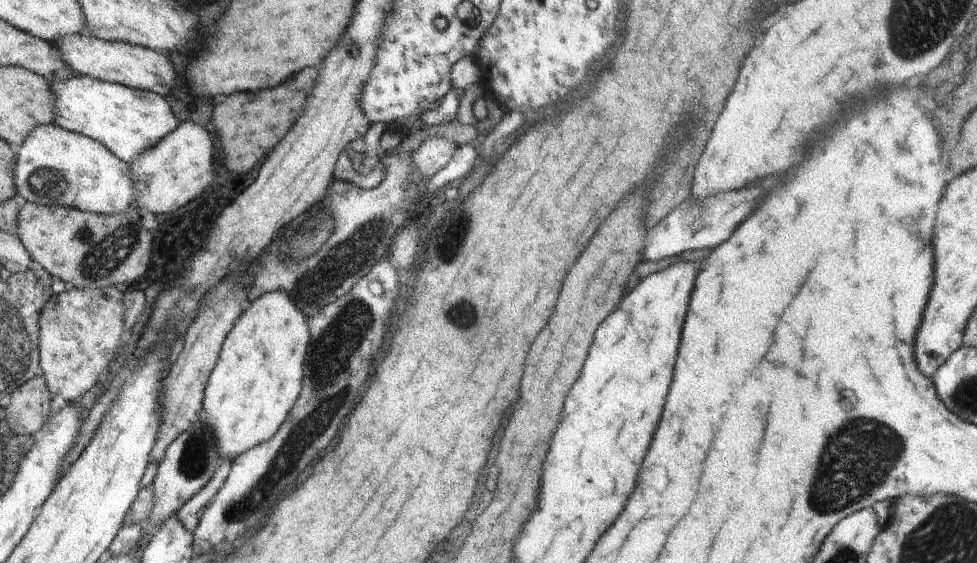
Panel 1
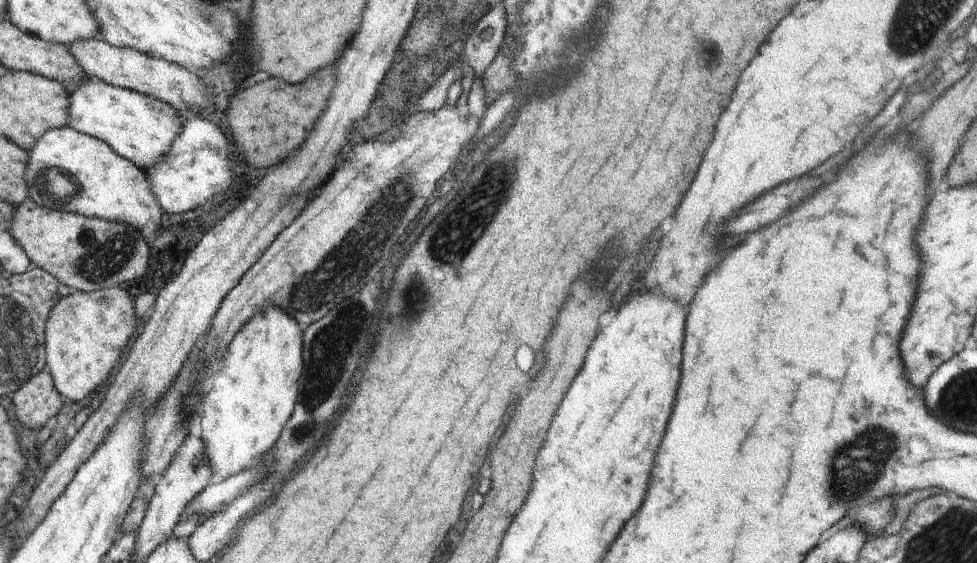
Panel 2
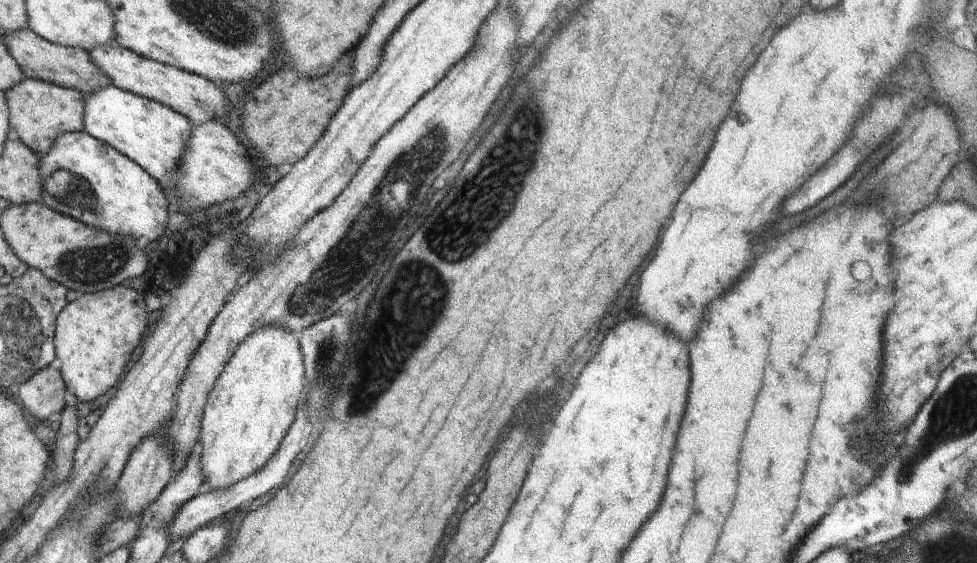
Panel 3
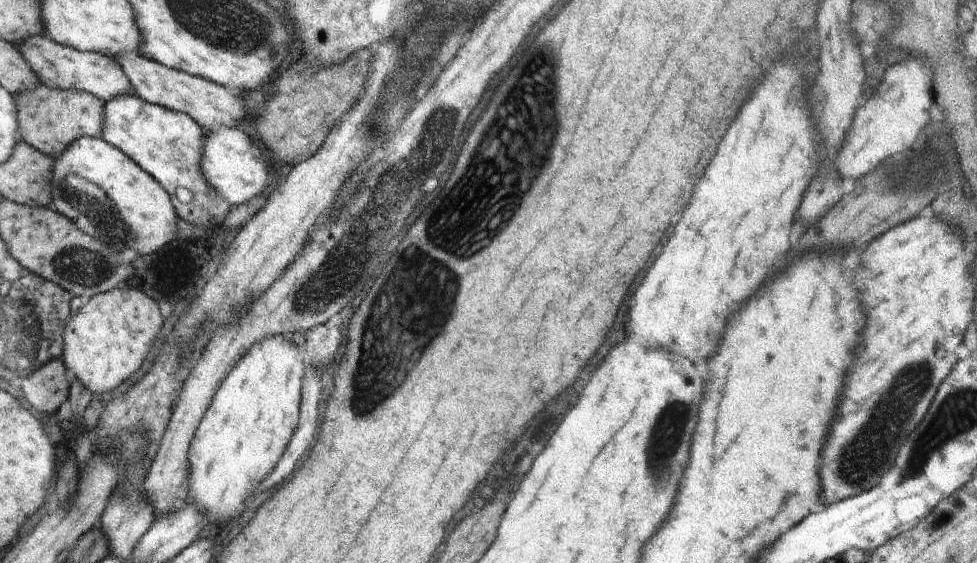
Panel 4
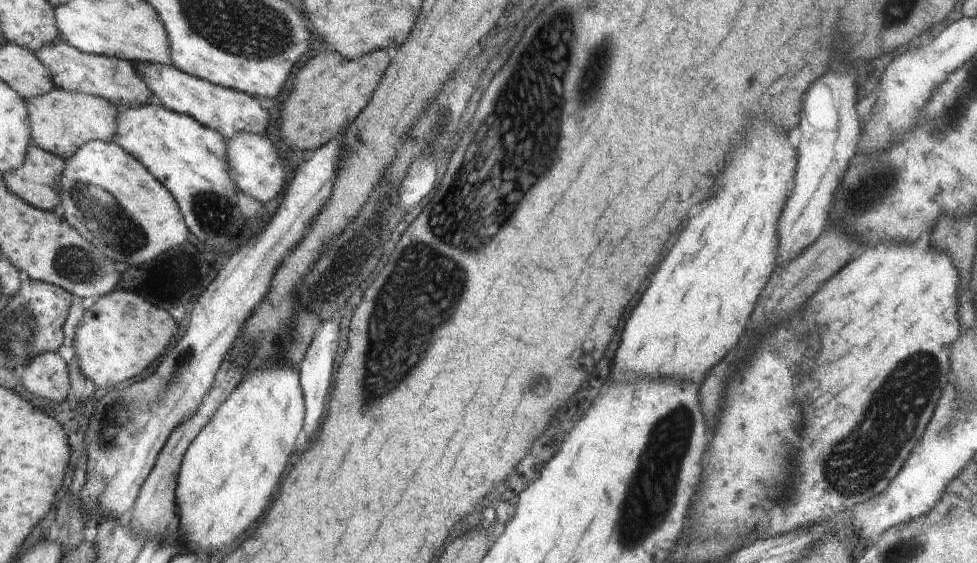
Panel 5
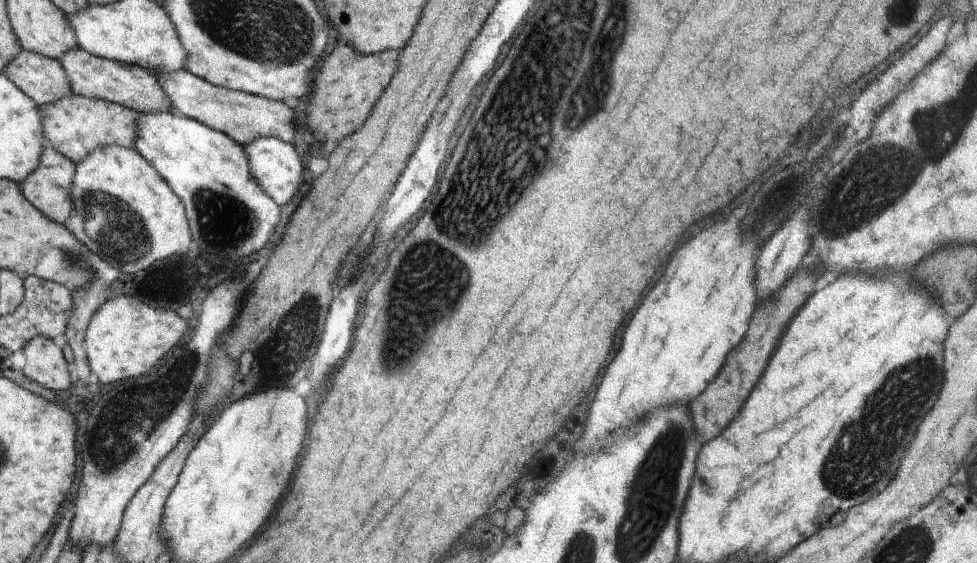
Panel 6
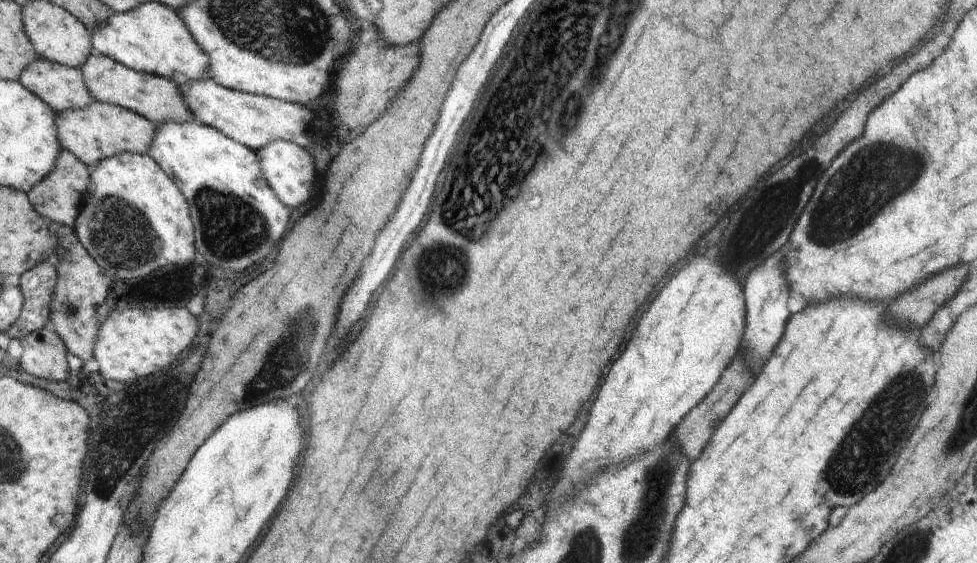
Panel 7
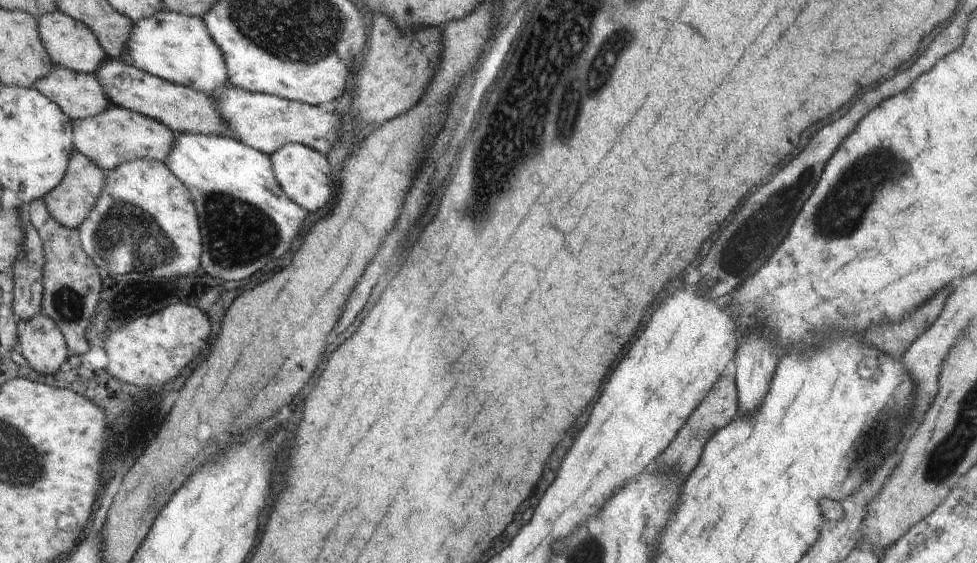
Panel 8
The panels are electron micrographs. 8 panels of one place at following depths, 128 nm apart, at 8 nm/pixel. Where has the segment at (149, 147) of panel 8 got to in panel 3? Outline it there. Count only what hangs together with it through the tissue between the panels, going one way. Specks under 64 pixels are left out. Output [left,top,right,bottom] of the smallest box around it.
[4,78,85,156]

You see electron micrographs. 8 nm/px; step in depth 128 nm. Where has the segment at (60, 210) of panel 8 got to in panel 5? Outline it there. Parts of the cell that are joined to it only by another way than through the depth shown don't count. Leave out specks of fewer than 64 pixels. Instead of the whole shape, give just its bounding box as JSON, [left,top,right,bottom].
[2,143,66,211]

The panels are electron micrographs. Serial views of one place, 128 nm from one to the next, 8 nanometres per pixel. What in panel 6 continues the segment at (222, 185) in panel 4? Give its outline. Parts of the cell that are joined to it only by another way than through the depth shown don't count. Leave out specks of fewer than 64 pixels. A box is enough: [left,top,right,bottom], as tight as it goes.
[245,137,306,204]

